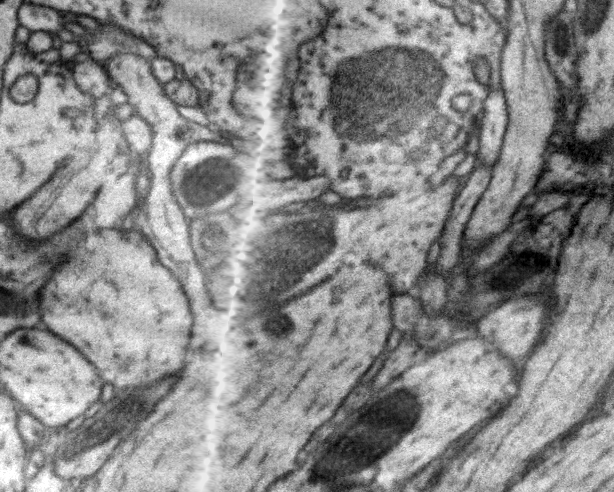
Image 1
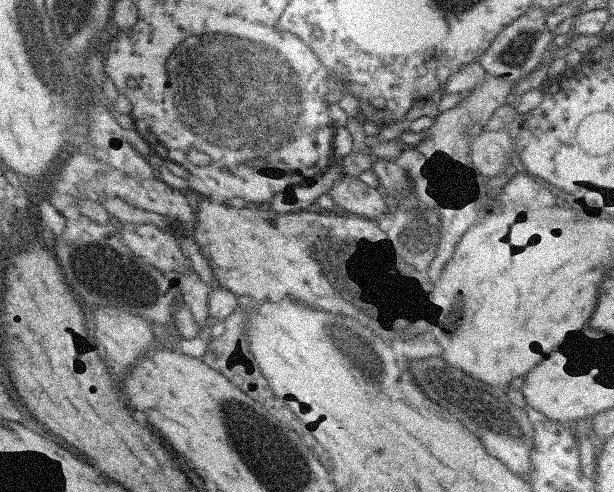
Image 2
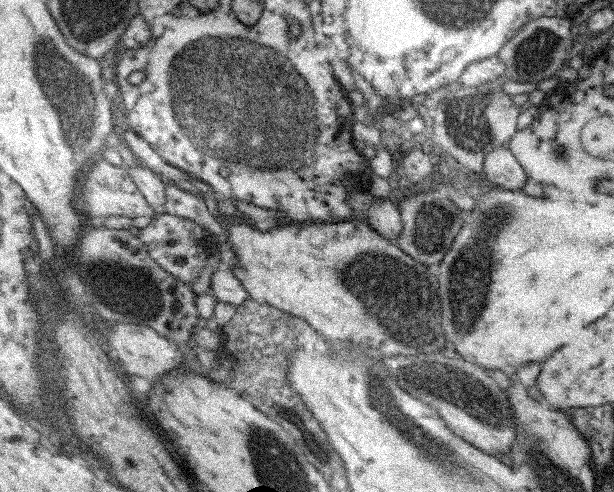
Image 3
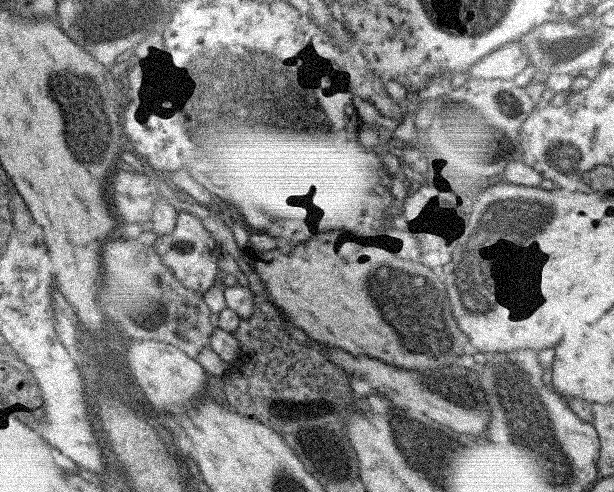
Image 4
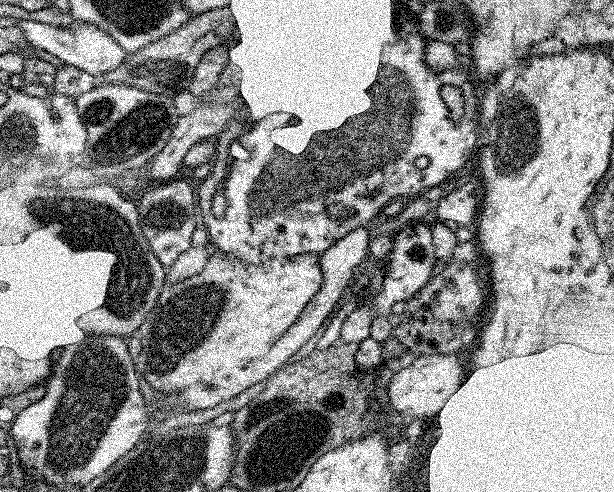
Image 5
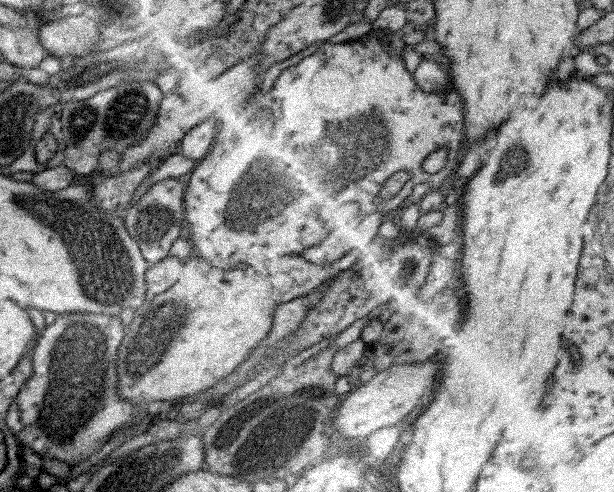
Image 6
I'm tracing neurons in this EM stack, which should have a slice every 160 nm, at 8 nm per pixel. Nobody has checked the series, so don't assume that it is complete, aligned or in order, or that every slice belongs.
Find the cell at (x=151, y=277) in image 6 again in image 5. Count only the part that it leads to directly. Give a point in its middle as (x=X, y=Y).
(x=193, y=260)

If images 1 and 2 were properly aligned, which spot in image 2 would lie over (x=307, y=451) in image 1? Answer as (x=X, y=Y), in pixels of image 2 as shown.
(x=305, y=442)

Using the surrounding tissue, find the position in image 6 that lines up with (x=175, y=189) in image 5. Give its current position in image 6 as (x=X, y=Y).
(x=170, y=183)

